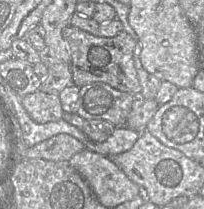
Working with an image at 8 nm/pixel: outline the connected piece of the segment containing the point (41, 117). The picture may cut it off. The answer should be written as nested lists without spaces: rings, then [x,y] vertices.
[[[38,90],[22,97],[21,103],[30,118],[39,124],[59,121],[64,115],[58,94]]]

